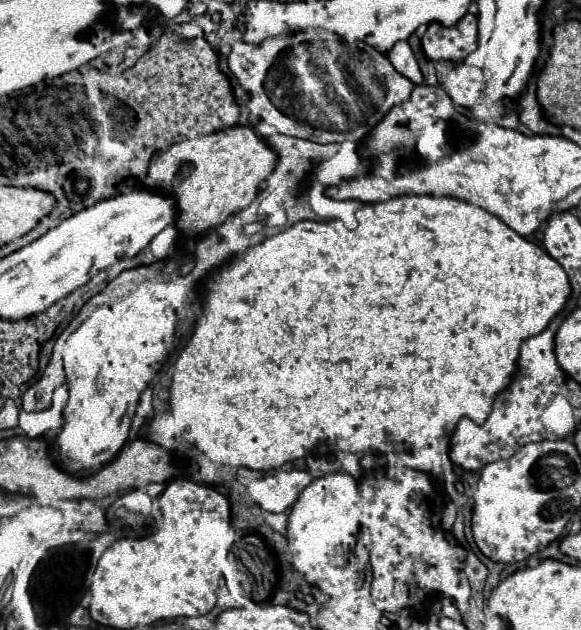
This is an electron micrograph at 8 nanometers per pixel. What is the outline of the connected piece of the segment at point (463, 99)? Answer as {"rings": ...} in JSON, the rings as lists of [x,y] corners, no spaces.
{"rings":[[[463,65],[445,75],[443,87],[459,107],[471,109],[477,103],[477,97],[483,95],[485,77],[479,69],[471,65]]]}

